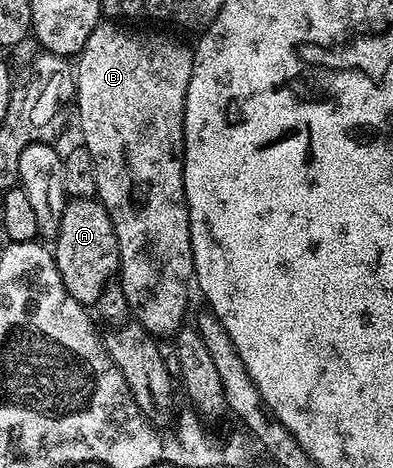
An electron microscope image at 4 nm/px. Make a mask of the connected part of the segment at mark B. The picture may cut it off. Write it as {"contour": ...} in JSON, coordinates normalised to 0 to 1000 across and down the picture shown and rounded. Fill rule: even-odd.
{"contour":[[[260,45],[260,47],[254,47],[254,49],[249,49],[249,51],[247,51],[247,60],[242,60],[242,64],[237,64],[237,68],[234,68],[234,71],[232,71],[232,79],[221,79],[221,96],[211,96],[211,105],[209,105],[209,107],[206,107],[206,111],[201,111],[201,115],[198,115],[198,118],[196,118],[196,120],[193,120],[193,126],[191,126],[191,167],[193,167],[193,173],[196,173],[196,190],[193,190],[193,197],[191,197],[191,231],[193,231],[193,229],[196,229],[196,254],[198,254],[198,259],[201,259],[201,261],[206,261],[206,297],[204,297],[204,303],[206,303],[206,306],[209,306],[209,308],[211,308],[211,312],[216,312],[216,314],[219,314],[219,318],[221,318],[221,321],[224,321],[224,323],[226,323],[226,325],[229,325],[229,327],[232,327],[232,338],[237,338],[237,342],[239,342],[239,344],[242,344],[242,395],[244,395],[244,397],[247,397],[247,412],[244,412],[244,423],[247,423],[247,425],[249,425],[249,427],[252,427],[252,429],[254,429],[254,434],[260,434],[260,438],[262,438],[262,440],[265,440],[265,442],[267,442],[267,444],[270,444],[270,447],[272,447],[272,455],[275,455],[275,457],[277,457],[277,462],[280,462],[280,464],[282,464],[282,481],[285,481],[285,483],[288,483],[288,487],[290,487],[290,489],[293,489],[293,506],[295,506],[295,509],[298,509],[298,513],[300,513],[300,515],[303,515],[303,549],[305,549],[305,551],[308,551],[308,568],[305,568],[305,573],[303,573],[303,603],[305,603],[305,609],[308,609],[308,615],[310,615],[310,618],[313,618],[313,626],[323,626],[323,652],[326,652],[326,654],[328,654],[328,660],[331,660],[331,667],[333,667],[333,673],[336,673],[336,679],[338,679],[338,682],[341,682],[341,684],[346,684],[346,688],[351,688],[351,690],[359,690],[359,692],[364,692],[364,697],[369,697],[369,699],[372,699],[372,701],[374,701],[374,703],[377,703],[377,707],[379,707],[379,714],[382,714],[382,716],[387,716],[387,718],[392,718],[392,720],[430,720],[430,718],[438,718],[438,716],[440,716],[440,714],[443,714],[443,709],[448,709],[448,707],[450,707],[450,705],[453,705],[453,701],[458,701],[458,699],[461,699],[461,697],[463,697],[463,692],[468,692],[468,690],[471,690],[471,688],[473,688],[473,682],[471,682],[471,654],[476,654],[476,652],[478,652],[478,647],[481,647],[481,613],[483,613],[483,622],[486,622],[486,607],[489,607],[489,605],[491,605],[491,603],[494,603],[494,596],[496,596],[496,590],[494,590],[494,583],[491,583],[491,534],[489,534],[489,532],[486,532],[486,489],[483,489],[483,487],[481,487],[481,440],[478,440],[478,438],[476,438],[476,429],[473,429],[473,427],[471,427],[471,218],[473,218],[473,216],[476,216],[476,182],[486,182],[486,156],[489,156],[489,154],[491,154],[491,100],[489,100],[489,98],[483,98],[483,94],[478,94],[478,96],[476,96],[476,94],[471,94],[471,92],[458,92],[458,88],[455,88],[455,85],[450,85],[450,83],[438,83],[438,79],[435,79],[435,77],[430,77],[430,75],[407,75],[407,71],[405,71],[405,68],[399,68],[399,66],[407,66],[407,64],[399,64],[399,62],[379,62],[379,64],[389,64],[389,66],[346,66],[346,62],[344,62],[344,60],[338,60],[338,58],[346,58],[346,56],[338,56],[338,53],[310,53],[310,51],[308,51],[308,49],[305,49],[305,47],[298,47],[298,45]]]}

